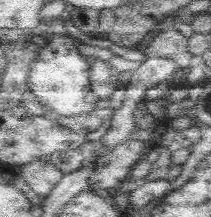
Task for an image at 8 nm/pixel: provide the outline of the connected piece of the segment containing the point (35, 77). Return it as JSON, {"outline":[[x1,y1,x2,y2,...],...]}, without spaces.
{"outline":[[58,35,58,40,62,40,62,46,66,47,66,49,64,49,64,51,62,51,62,53,58,53,58,49,50,49,49,45,48,47,44,47,44,51,42,51,42,59,40,59,40,61,38,61,38,63,36,63,36,65,32,65,32,73,30,73,30,83,32,83,32,89,34,89,34,91,36,91,36,93,38,93,38,95,42,95,42,99,44,99,44,101,46,101,46,103,50,103,50,105,52,105,52,107,54,107,54,109,56,109,56,111,54,111,54,113,56,113,56,115,58,115,58,113,60,113,60,115,66,115,66,114,79,114,82,112,90,112,95,108,95,103,96,101,98,101,98,97,94,94,94,92,92,92,92,90,90,90,90,84,89,84,89,77,87,74,87,69,85,68,84,63,86,63,86,61,84,61,84,59,80,59,80,57,78,57,78,55,82,55,82,49,76,49,76,51,74,51,74,46,78,45,78,39,75,38,74,36,70,35,69,37,66,37,66,39,59,39,59,35]]}

